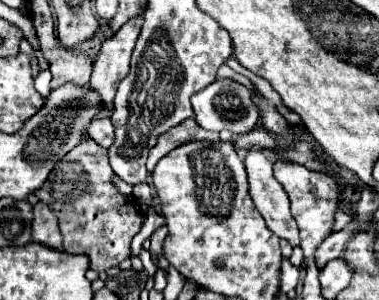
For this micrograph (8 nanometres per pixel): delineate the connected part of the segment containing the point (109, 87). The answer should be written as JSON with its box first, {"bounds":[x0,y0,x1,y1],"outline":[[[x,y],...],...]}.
{"bounds":[91,16,143,110],"outline":[[[143,16],[133,18],[133,22],[127,22],[119,30],[119,34],[103,42],[101,52],[97,54],[91,74],[91,88],[99,94],[99,104],[105,110],[113,108],[117,86],[129,74],[129,60],[141,32],[141,24]]]}

